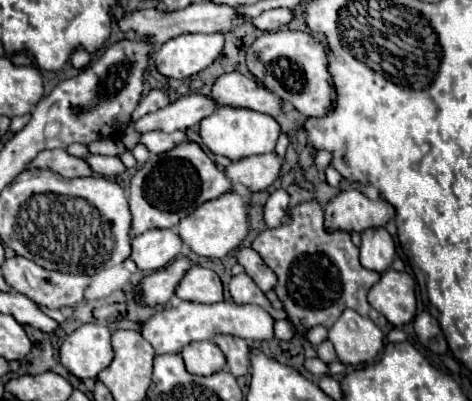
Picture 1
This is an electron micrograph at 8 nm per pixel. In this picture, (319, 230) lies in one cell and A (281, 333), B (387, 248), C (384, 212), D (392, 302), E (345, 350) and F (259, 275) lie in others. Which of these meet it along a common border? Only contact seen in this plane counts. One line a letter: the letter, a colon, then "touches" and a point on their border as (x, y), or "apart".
A: touches (292, 327)
B: touches (363, 266)
C: touches (334, 229)
D: touches (372, 305)
E: touches (360, 314)
F: touches (266, 265)

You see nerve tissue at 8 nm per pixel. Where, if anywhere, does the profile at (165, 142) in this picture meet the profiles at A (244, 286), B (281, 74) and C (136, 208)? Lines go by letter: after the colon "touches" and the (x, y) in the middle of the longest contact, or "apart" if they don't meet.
A: apart
B: apart
C: touches (168, 149)

